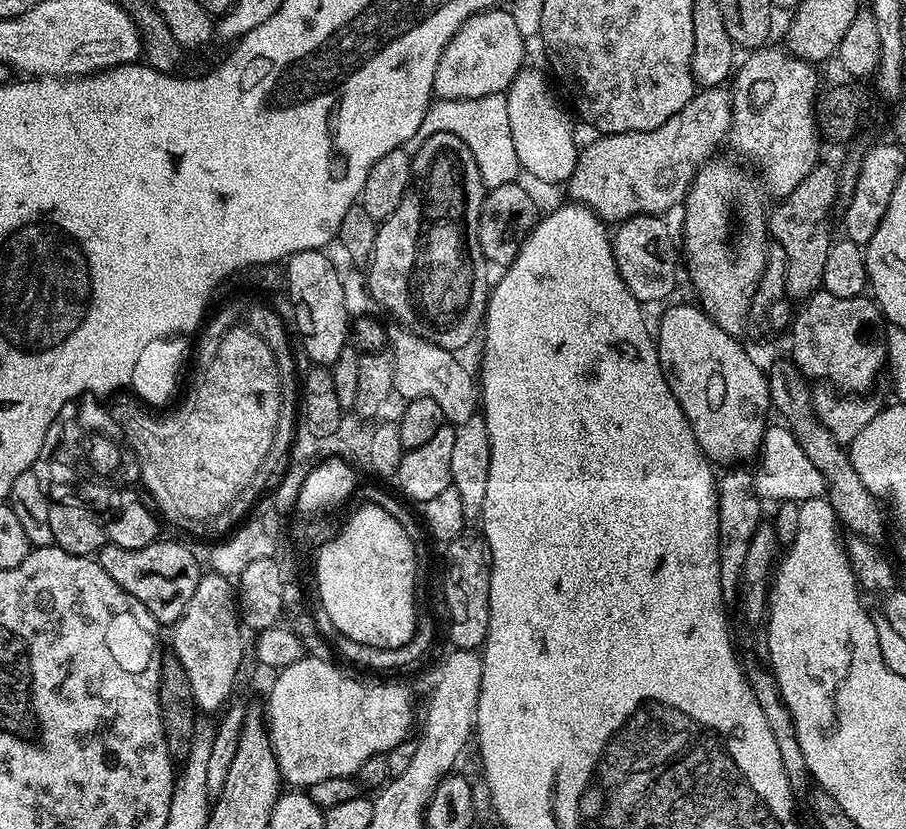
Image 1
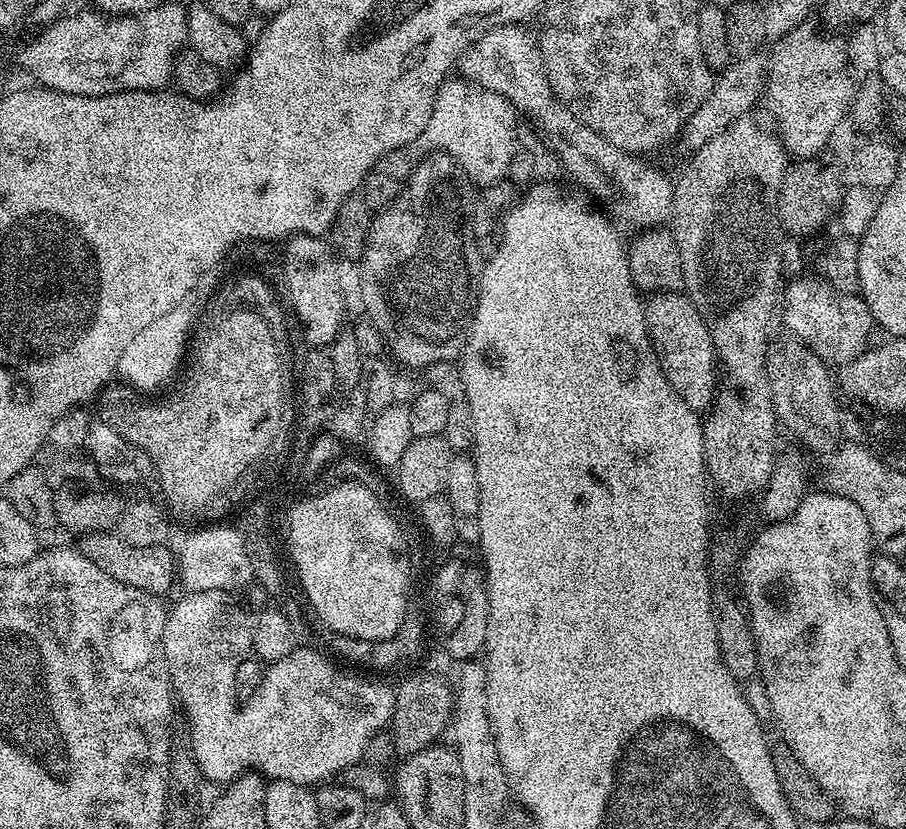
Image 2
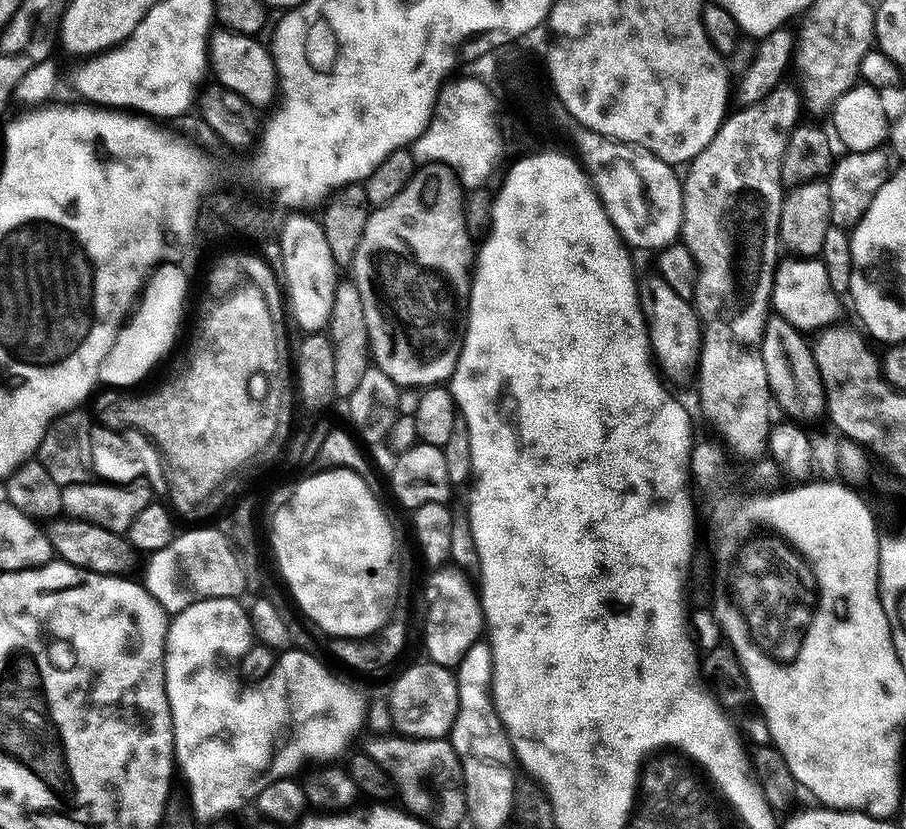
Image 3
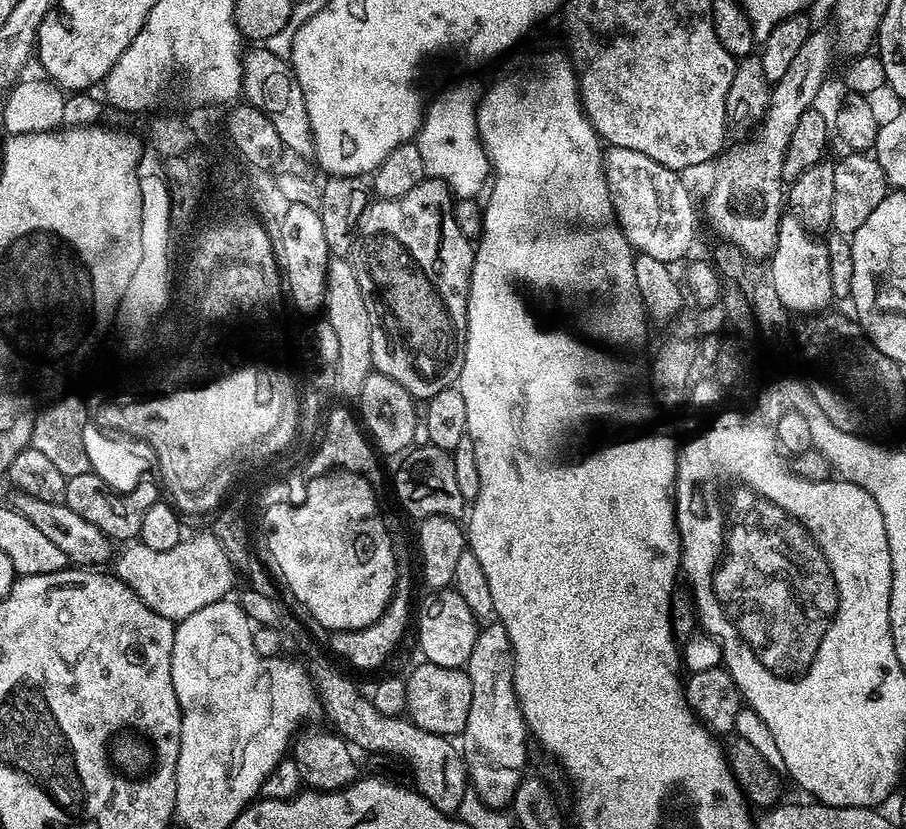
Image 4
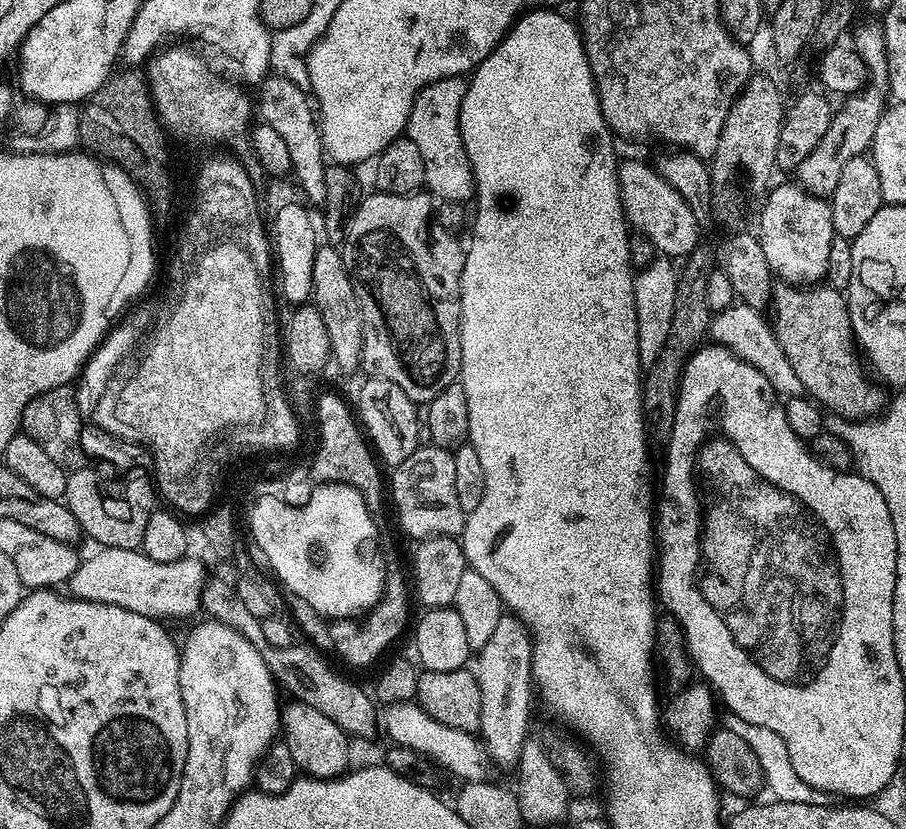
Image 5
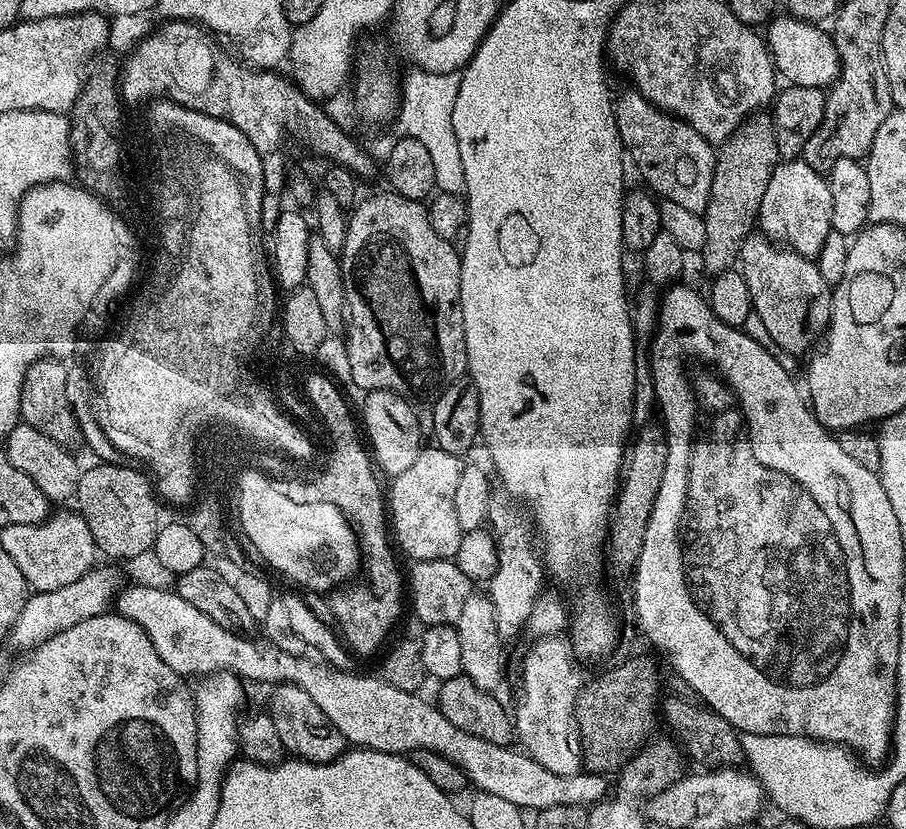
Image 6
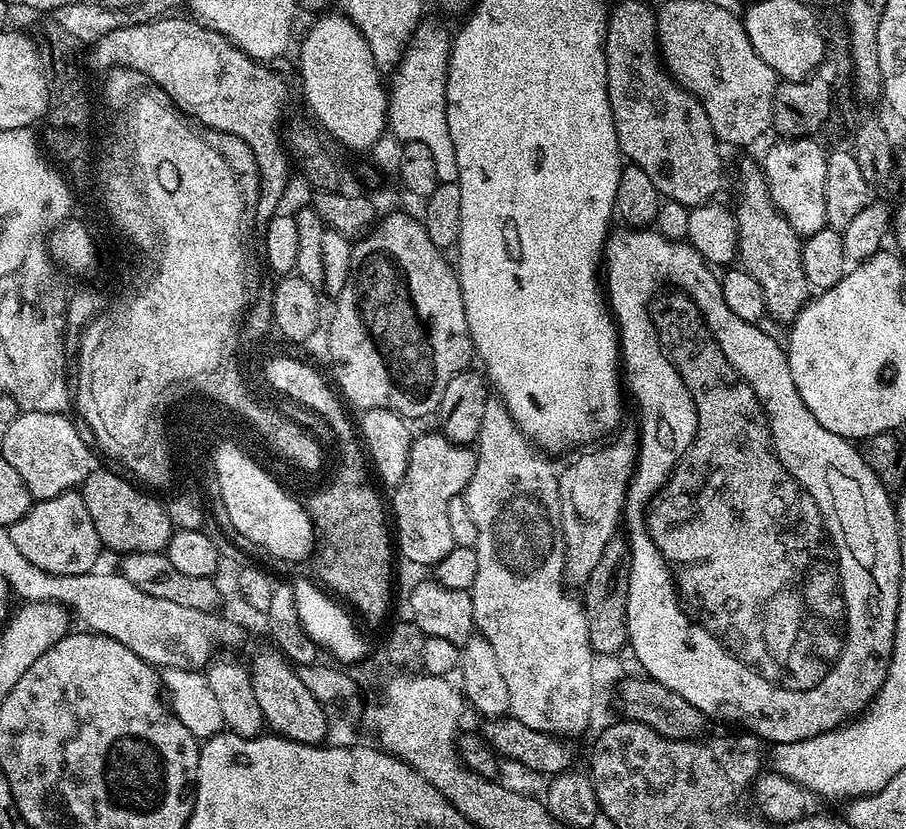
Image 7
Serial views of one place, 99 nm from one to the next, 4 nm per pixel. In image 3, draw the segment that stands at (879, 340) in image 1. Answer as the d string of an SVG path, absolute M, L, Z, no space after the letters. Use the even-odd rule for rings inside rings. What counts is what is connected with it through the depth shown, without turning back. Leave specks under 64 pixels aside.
M784 258L776 265L776 277L772 283L772 308L775 315L786 318L799 332L819 333L833 327L840 316L841 293L830 286L826 278L826 266L818 258Z

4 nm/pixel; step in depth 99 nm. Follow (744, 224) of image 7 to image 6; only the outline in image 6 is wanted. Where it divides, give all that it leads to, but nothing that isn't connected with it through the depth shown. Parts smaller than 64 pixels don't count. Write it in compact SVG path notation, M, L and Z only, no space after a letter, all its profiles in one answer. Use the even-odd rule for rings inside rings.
M753 234L740 247L738 270L746 278L746 286L750 286L755 319L760 319L765 334L773 340L771 343L781 353L789 352L792 356L804 356L812 347L815 349L832 320L834 291L833 285L822 278L815 259L793 252L763 234Z

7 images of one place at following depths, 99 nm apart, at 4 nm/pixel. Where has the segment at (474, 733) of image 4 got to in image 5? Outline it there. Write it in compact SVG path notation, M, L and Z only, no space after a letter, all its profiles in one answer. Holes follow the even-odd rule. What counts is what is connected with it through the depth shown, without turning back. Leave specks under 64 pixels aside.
M505 614L500 617L497 629L490 634L490 642L479 649L474 656L476 668L474 675L480 684L482 694L482 710L480 711L479 739L488 752L488 759L493 765L501 764L504 768L515 769L520 762L520 755L524 749L528 736L528 723L532 720L532 696L534 700L534 681L532 679L532 633L515 614Z

